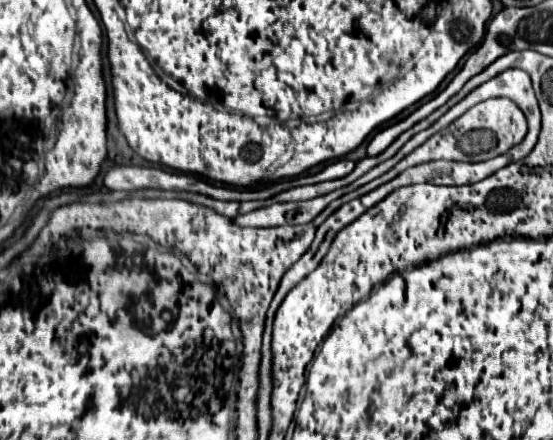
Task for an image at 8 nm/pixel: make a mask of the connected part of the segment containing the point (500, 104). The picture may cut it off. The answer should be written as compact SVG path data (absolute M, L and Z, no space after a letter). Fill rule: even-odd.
M505 97L487 99L487 101L471 107L467 113L463 113L457 121L453 121L443 131L439 131L433 137L429 137L421 147L417 147L413 153L409 153L405 159L401 159L391 171L387 171L385 175L381 175L377 179L377 185L395 179L407 167L419 165L423 161L435 161L435 159L465 161L465 163L487 161L491 157L503 155L505 151L509 151L511 147L515 147L517 143L521 143L523 137L525 137L525 133L527 133L527 119L525 119L523 111L511 99L505 99Z

